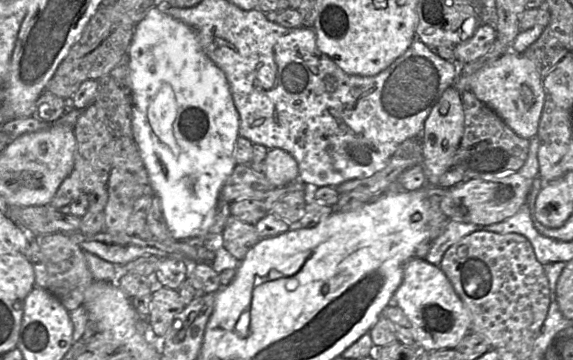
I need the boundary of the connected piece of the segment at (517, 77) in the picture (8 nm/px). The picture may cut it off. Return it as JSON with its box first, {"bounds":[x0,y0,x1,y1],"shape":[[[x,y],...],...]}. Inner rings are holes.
{"bounds":[470,50,546,139],"shape":[[[511,50],[470,76],[470,88],[476,97],[491,108],[517,135],[530,139],[537,135],[546,93],[543,78],[535,64],[523,54]]]}

